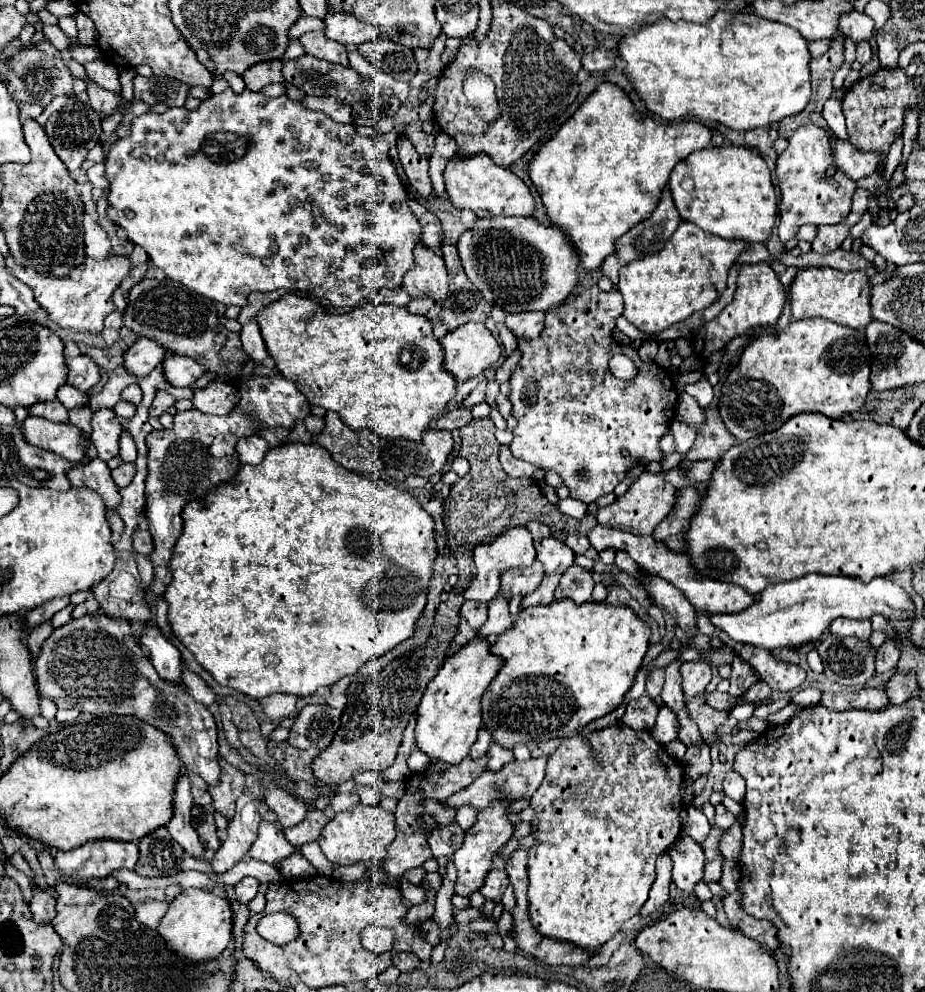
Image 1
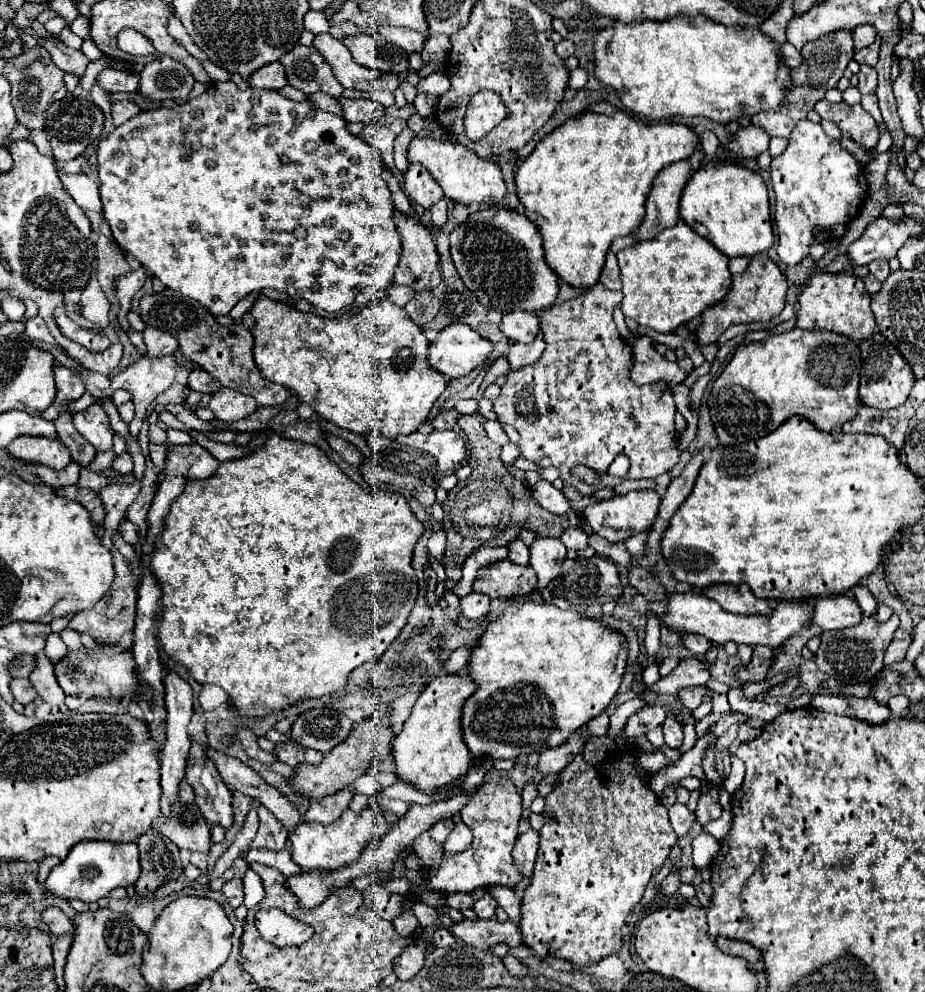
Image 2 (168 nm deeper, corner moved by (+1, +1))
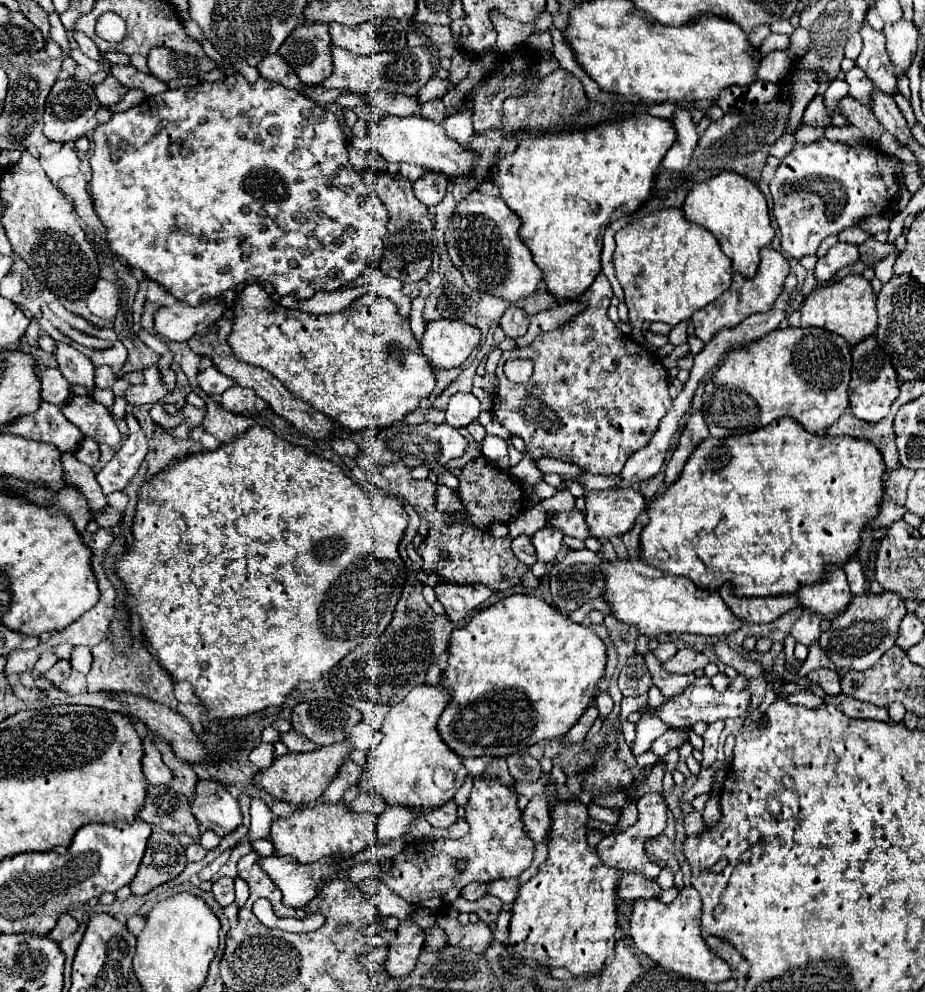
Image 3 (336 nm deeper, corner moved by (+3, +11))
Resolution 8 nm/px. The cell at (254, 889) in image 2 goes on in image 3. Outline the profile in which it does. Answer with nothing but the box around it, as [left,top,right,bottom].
[234,878,248,908]

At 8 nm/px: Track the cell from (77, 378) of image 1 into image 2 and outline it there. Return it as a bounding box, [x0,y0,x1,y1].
[54,366,84,402]

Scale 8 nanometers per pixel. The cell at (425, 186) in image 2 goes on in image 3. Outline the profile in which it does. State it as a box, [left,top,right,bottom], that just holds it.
[414,172,448,206]

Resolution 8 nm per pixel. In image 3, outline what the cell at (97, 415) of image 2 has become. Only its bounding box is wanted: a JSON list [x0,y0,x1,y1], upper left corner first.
[62,396,122,446]

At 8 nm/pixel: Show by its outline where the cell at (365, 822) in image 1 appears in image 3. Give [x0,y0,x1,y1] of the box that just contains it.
[270,804,376,864]

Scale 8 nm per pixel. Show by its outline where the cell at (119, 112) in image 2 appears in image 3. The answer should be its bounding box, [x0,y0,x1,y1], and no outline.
[94,74,128,104]

